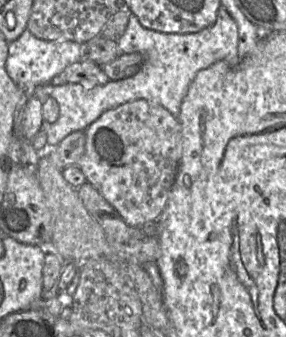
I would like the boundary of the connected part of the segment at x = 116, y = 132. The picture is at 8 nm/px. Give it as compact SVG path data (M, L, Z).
M145 99L127 102L103 113L85 130L85 150L78 168L103 198L132 227L157 221L164 210L182 157L182 132L177 118L167 109Z

